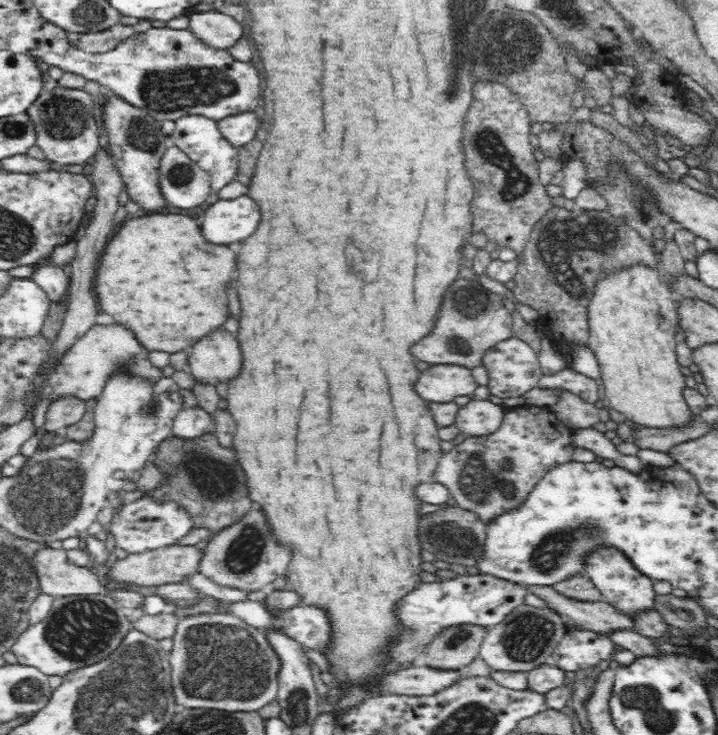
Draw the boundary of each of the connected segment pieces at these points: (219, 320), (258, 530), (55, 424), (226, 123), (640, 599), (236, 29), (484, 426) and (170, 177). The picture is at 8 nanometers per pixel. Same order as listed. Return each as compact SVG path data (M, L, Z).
M152 214L126 220L104 254L94 280L98 304L104 312L114 314L118 324L132 328L148 351L188 351L194 342L224 324L228 314L226 286L234 274L236 254L228 246L208 244L192 218Z
M260 508L250 510L242 520L217 531L207 542L203 550L203 559L199 564L199 573L214 584L229 586L246 592L260 591L263 586L271 584L288 570L292 554L288 548L280 548L280 544L272 544L272 536L268 536L268 520L264 520L264 512Z
M66 396L66 398L51 401L45 414L46 432L63 432L67 426L82 420L86 410L86 401L75 396Z
M252 112L233 115L217 122L220 133L234 147L242 147L250 143L258 130L258 118Z
M604 547L600 552L592 552L592 556L588 556L588 568L585 568L583 573L597 586L597 591L604 600L614 604L613 607L618 612L624 612L631 617L634 612L648 612L655 609L657 595L654 591L654 581L648 580L646 575L640 576L640 571L636 572L632 564L628 564L628 556L620 556L616 548Z
M194 11L188 29L204 44L217 49L230 48L244 36L242 26L232 16L216 11Z
M473 399L458 410L455 428L468 438L492 434L500 428L505 411L506 407L488 399Z
M171 143L160 159L159 174L168 206L196 208L213 199L209 175Z

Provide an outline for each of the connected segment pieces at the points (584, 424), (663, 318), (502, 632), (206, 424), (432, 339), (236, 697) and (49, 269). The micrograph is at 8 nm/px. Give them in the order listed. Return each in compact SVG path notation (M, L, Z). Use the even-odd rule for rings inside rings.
M566 389L559 390L559 398L552 410L557 419L571 429L590 428L600 422L600 409L594 404L584 401Z
M644 266L624 267L604 275L595 284L588 305L589 347L600 363L601 379L606 390L606 402L621 412L630 422L650 428L684 427L698 416L686 404L683 390L685 376L676 361L676 331L680 328L677 317L676 294L660 279L657 269Z
M522 604L500 624L486 628L479 657L494 671L526 672L544 664L566 634L566 624L549 608L533 608Z
M198 405L181 409L172 420L171 435L182 439L195 439L208 432L213 416Z
M457 278L446 290L442 308L439 310L436 328L432 330L430 336L420 340L420 344L412 346L412 356L416 356L422 362L428 364L459 364L466 368L476 368L483 364L483 356L495 344L502 343L503 340L514 336L512 332L512 315L502 303L502 298L474 281Z
M225 613L184 616L177 624L173 642L170 651L170 681L180 709L212 708L226 712L252 712L276 699L280 658L264 634L254 627L246 626L237 616Z
M48 256L35 263L35 272L31 279L46 291L52 306L68 299L69 275L64 273L62 267L54 265Z

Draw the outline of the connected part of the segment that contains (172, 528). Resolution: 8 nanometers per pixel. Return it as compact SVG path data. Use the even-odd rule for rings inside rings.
M142 496L124 506L113 514L112 520L105 526L112 533L115 546L126 550L128 554L158 550L160 547L170 547L186 536L193 528L191 515L176 500Z

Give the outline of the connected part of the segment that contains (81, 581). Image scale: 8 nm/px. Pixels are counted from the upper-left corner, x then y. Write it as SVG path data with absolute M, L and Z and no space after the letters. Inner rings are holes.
M51 547L40 548L35 554L32 566L36 569L38 581L42 593L52 596L53 599L66 596L86 596L104 594L105 588L99 582L98 577L88 567L79 567L68 561L65 549Z

